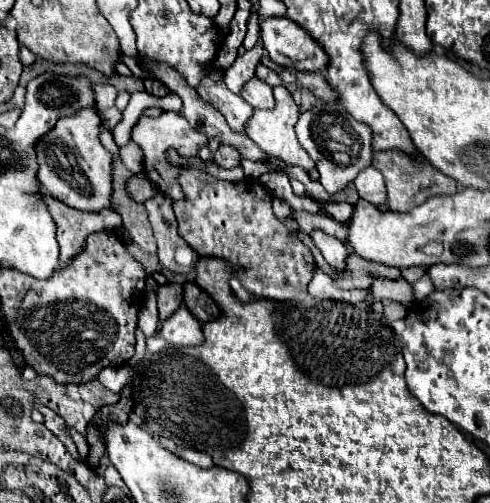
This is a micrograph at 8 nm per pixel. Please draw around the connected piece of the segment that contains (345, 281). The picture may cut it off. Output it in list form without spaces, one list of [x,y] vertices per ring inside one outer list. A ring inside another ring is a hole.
[[[300,231],[298,238],[311,250],[314,261],[316,261],[316,267],[320,271],[324,271],[338,289],[366,289],[375,279],[397,279],[400,276],[400,270],[396,268],[388,268],[378,263],[372,263],[358,257],[354,251],[350,251],[350,257],[348,257],[346,264],[346,273],[336,273],[332,271],[332,267],[328,265],[326,259],[322,257],[320,250],[316,247],[312,241],[310,235]]]

